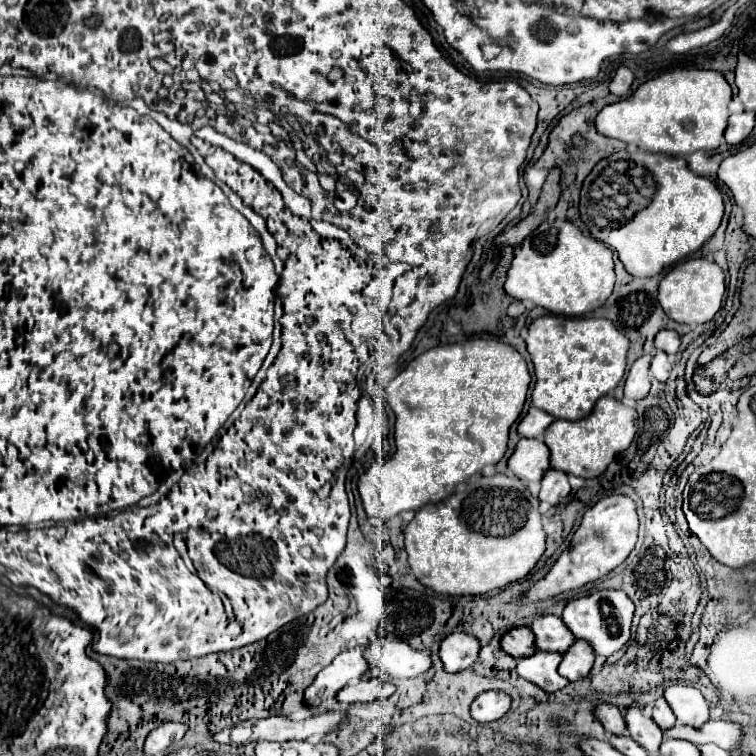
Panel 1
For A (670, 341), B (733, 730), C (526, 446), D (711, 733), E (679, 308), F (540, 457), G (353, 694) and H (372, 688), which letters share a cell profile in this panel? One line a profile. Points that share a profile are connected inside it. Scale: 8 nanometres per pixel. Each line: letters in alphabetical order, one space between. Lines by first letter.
A
B D
C F
E
G H

